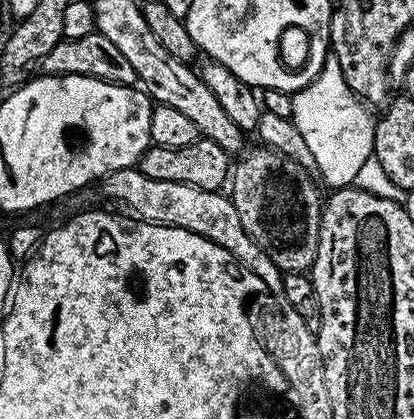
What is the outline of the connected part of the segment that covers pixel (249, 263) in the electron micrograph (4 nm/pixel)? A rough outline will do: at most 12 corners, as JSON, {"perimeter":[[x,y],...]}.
{"perimeter":[[101,180],[140,220],[189,229],[229,252],[291,311],[283,272],[245,233],[230,194],[153,181]]}

